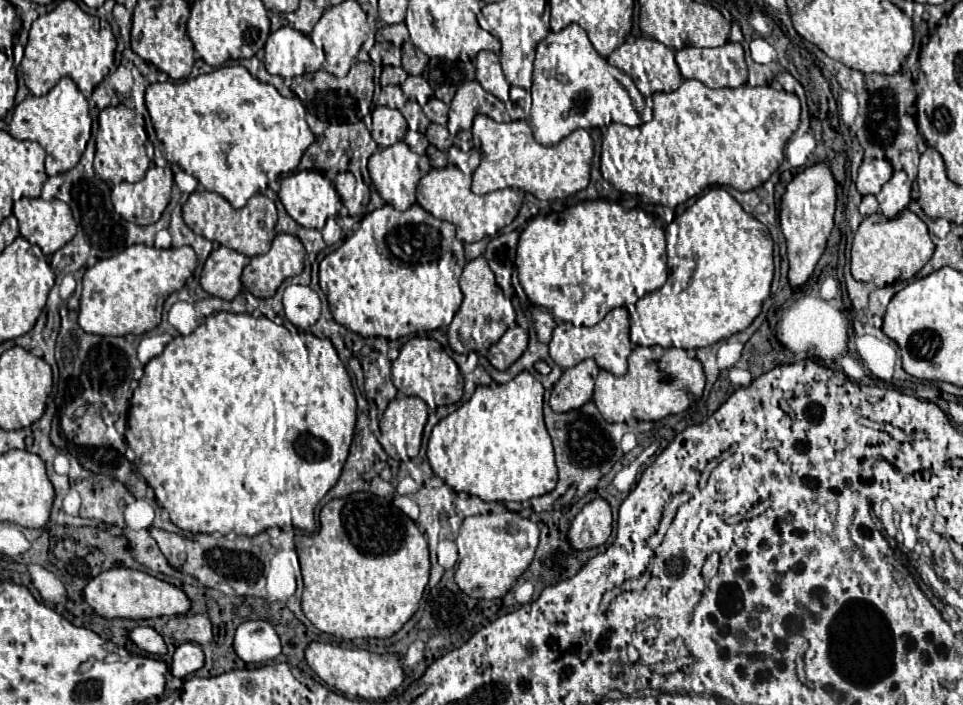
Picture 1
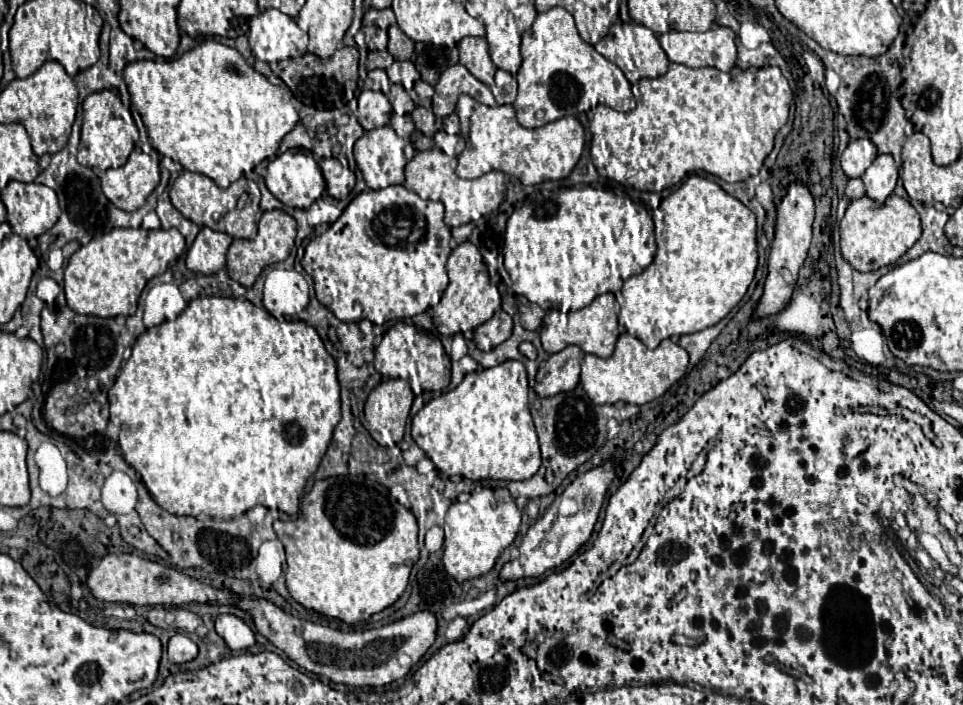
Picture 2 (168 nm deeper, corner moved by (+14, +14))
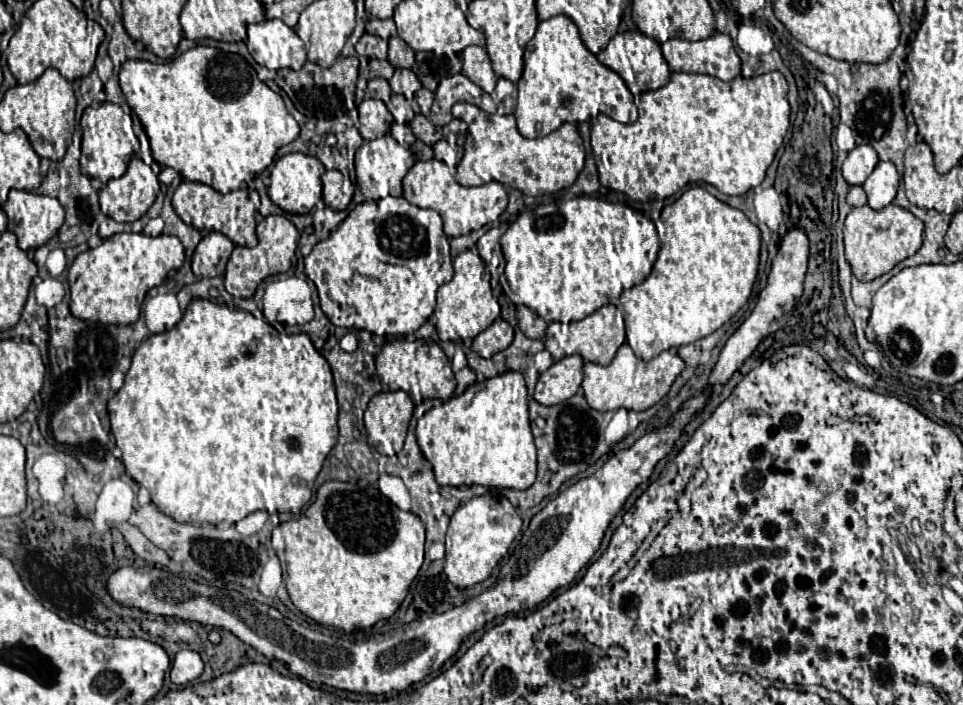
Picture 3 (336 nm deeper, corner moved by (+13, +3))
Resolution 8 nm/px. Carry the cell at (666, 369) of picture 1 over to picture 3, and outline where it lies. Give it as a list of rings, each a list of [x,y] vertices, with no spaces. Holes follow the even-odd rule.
[[[623,344],[617,350],[617,354],[609,366],[591,364],[591,362],[585,364],[585,370],[583,370],[585,372],[585,378],[583,378],[585,400],[591,408],[595,408],[599,412],[619,410],[619,408],[641,412],[641,410],[647,410],[649,406],[657,404],[669,392],[673,380],[681,374],[683,368],[685,368],[685,362],[673,352],[661,352],[653,360],[645,362],[645,360],[637,358],[627,344]]]

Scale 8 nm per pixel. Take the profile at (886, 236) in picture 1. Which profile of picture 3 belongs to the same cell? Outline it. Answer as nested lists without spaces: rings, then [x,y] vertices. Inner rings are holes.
[[[889,204],[881,210],[873,210],[871,206],[861,206],[853,208],[847,214],[843,234],[845,234],[845,256],[851,264],[853,274],[859,280],[869,282],[889,272],[897,262],[913,256],[921,248],[923,222],[897,204]]]

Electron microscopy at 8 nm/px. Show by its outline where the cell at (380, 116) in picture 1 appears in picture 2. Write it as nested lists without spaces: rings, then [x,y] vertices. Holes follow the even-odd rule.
[[[362,91],[358,97],[358,123],[366,129],[384,127],[390,121],[392,105],[384,93],[376,91]]]

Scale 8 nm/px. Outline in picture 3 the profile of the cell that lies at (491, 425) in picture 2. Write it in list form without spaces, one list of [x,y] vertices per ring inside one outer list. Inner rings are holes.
[[[505,372],[501,376],[475,382],[461,396],[453,396],[441,406],[431,408],[417,420],[417,442],[423,456],[431,462],[439,486],[495,486],[527,490],[535,482],[537,456],[527,412],[527,386],[521,372]]]

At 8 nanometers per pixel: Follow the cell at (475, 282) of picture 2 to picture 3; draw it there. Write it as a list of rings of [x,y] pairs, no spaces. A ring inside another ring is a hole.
[[[467,250],[453,260],[453,278],[437,290],[437,308],[433,314],[435,328],[441,340],[471,340],[483,332],[501,313],[500,305],[492,294],[491,274],[475,250]]]

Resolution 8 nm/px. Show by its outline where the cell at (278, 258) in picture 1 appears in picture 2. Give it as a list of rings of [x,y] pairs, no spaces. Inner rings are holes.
[[[266,211],[258,223],[258,235],[256,239],[234,239],[234,243],[228,249],[228,275],[238,281],[244,287],[252,287],[256,277],[262,273],[264,267],[284,261],[290,253],[290,249],[294,247],[294,239],[296,239],[296,221],[284,213],[284,211]]]

